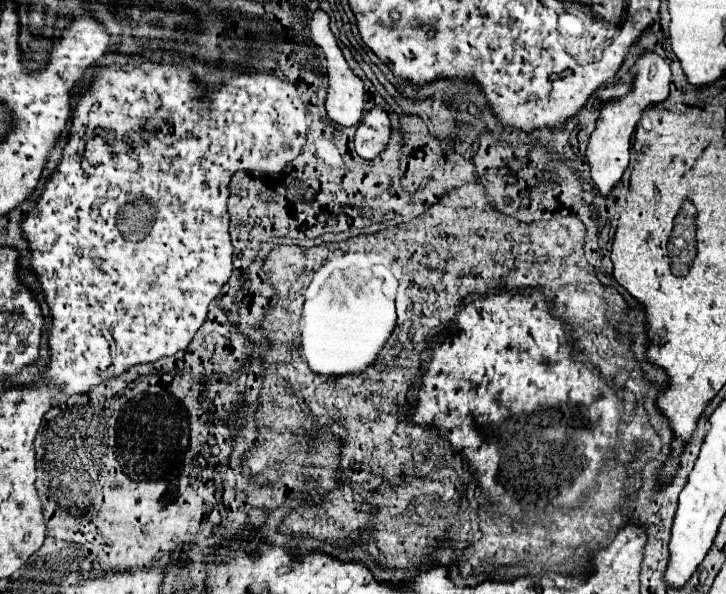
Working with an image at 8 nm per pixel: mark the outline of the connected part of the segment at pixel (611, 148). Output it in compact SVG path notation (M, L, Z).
M646 50L642 52L642 56L634 62L632 66L632 86L628 90L626 96L620 98L612 98L608 102L604 102L600 114L598 114L598 122L596 122L596 130L590 136L588 142L588 162L592 166L592 180L598 188L600 194L608 196L612 186L620 180L622 172L628 166L630 160L630 138L636 130L636 124L640 120L640 114L646 106L650 104L660 104L668 98L668 86L670 86L670 66L664 58L660 58L658 54Z

